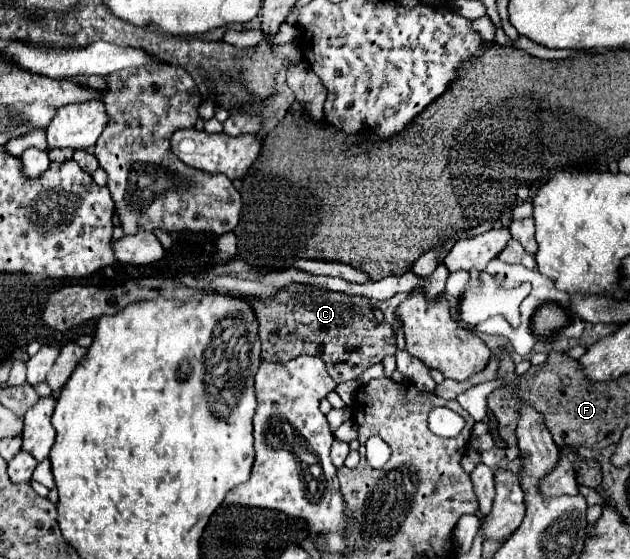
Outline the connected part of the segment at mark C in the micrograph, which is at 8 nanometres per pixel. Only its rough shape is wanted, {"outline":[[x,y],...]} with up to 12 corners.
{"outline":[[292,285],[252,303],[262,359],[336,381],[396,353],[360,297]]}

